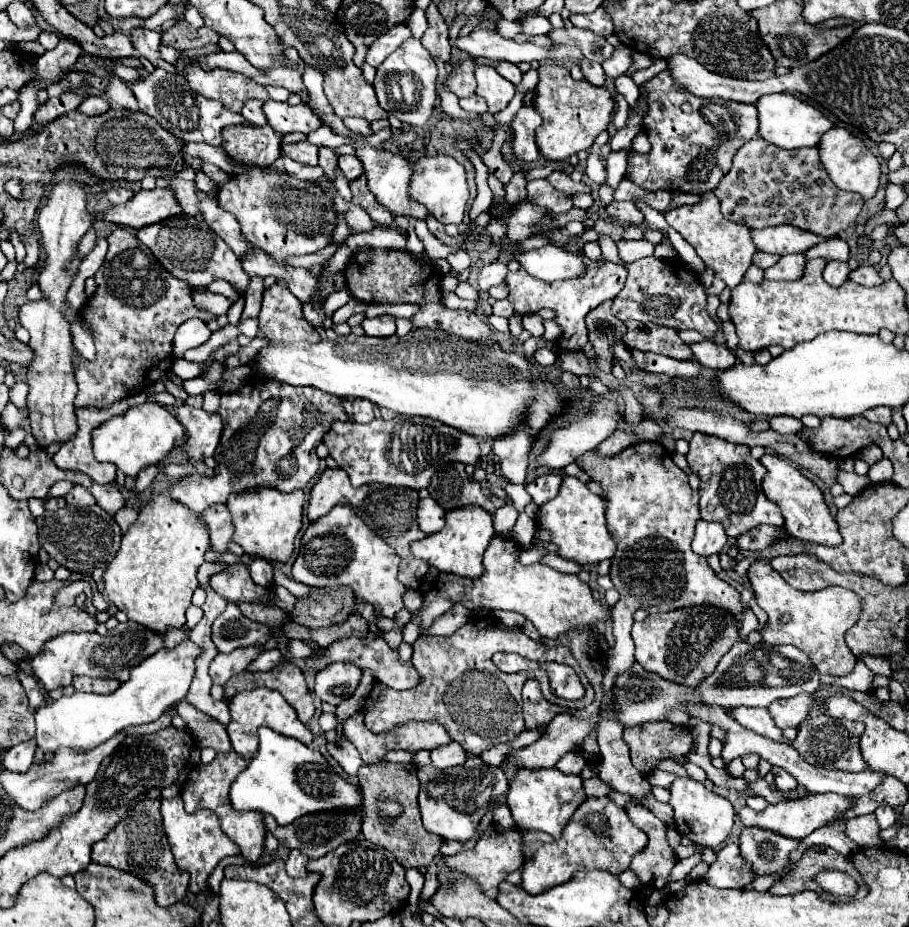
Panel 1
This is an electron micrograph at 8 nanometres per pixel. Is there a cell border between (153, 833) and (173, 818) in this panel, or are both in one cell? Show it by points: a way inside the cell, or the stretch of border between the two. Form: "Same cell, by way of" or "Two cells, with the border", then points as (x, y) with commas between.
Two cells, with the border (160, 799), (163, 827), (168, 842), (170, 843), (170, 848), (175, 863), (178, 865), (178, 868), (180, 870), (186, 871), (189, 874), (189, 891)

